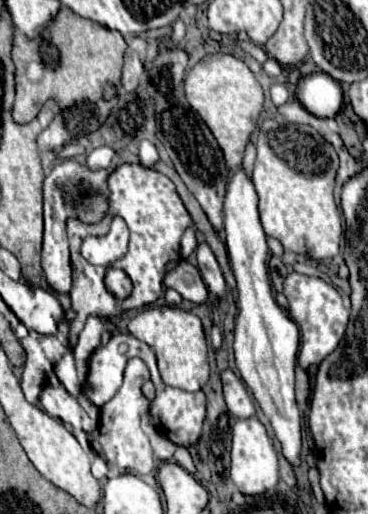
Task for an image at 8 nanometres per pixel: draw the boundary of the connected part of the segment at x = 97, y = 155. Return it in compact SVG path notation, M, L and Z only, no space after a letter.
M97 147L89 153L87 157L87 167L89 169L99 169L99 167L109 167L111 165L111 157L113 157L113 149L111 147Z

